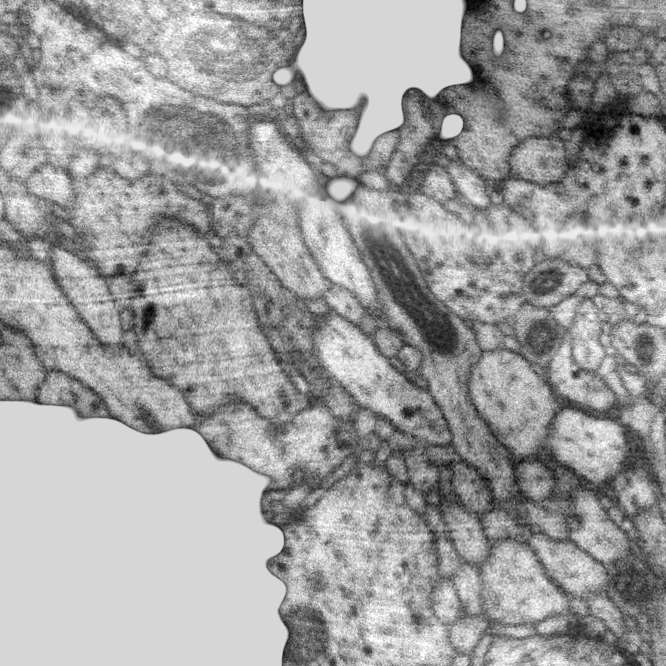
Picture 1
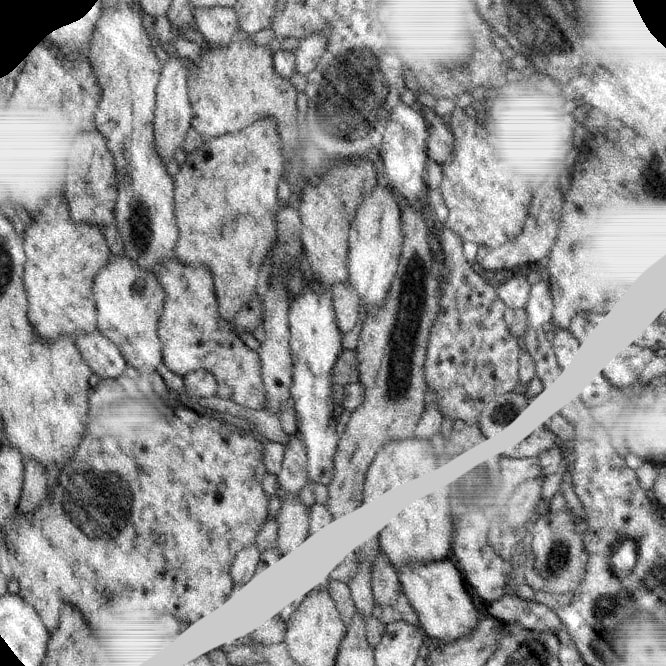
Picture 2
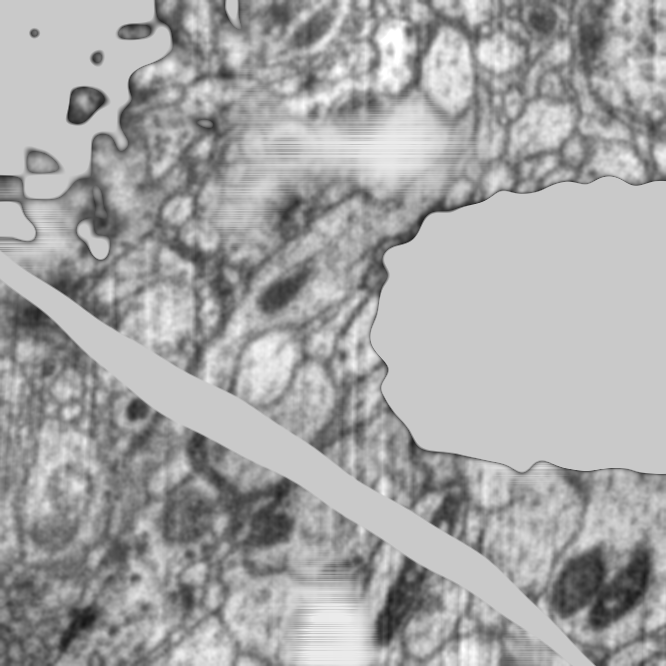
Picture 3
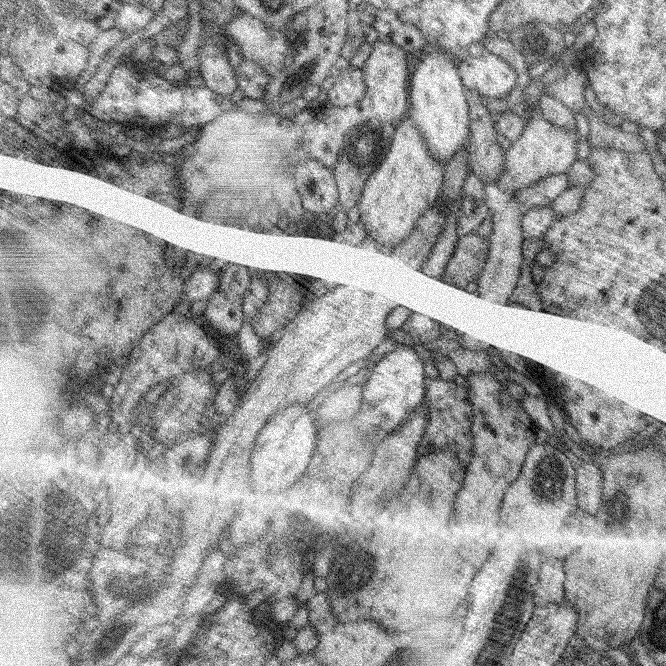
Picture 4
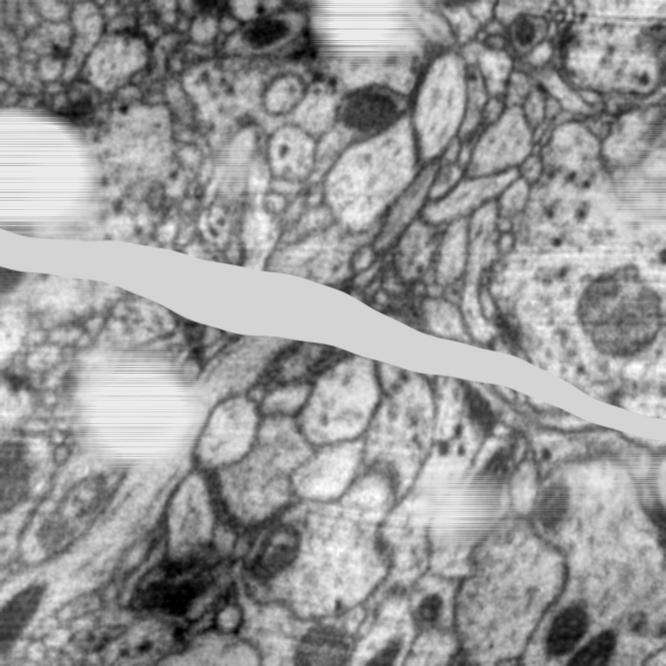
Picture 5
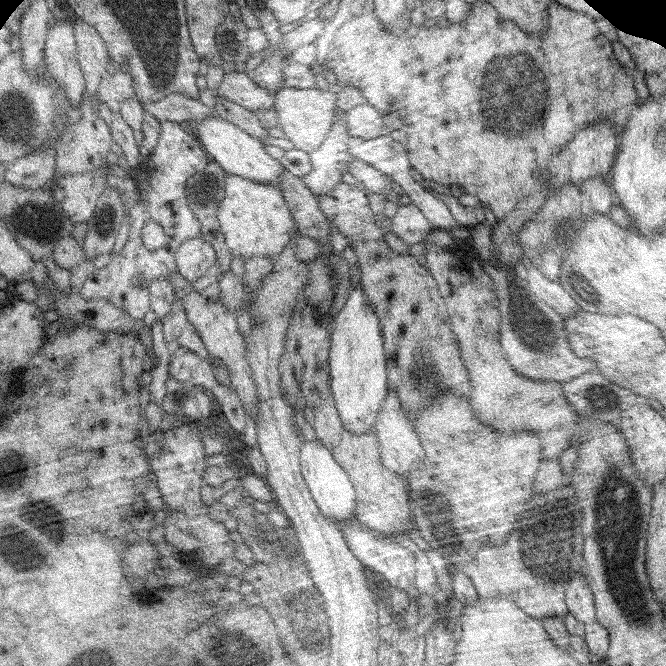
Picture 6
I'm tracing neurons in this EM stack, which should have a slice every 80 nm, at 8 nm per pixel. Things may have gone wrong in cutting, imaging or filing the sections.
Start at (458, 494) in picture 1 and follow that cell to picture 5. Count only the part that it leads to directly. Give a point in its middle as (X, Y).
(478, 96)

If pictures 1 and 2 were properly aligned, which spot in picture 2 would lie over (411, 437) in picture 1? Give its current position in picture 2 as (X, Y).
(302, 453)

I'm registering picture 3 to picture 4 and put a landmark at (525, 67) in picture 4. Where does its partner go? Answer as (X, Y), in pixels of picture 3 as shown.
(530, 48)

